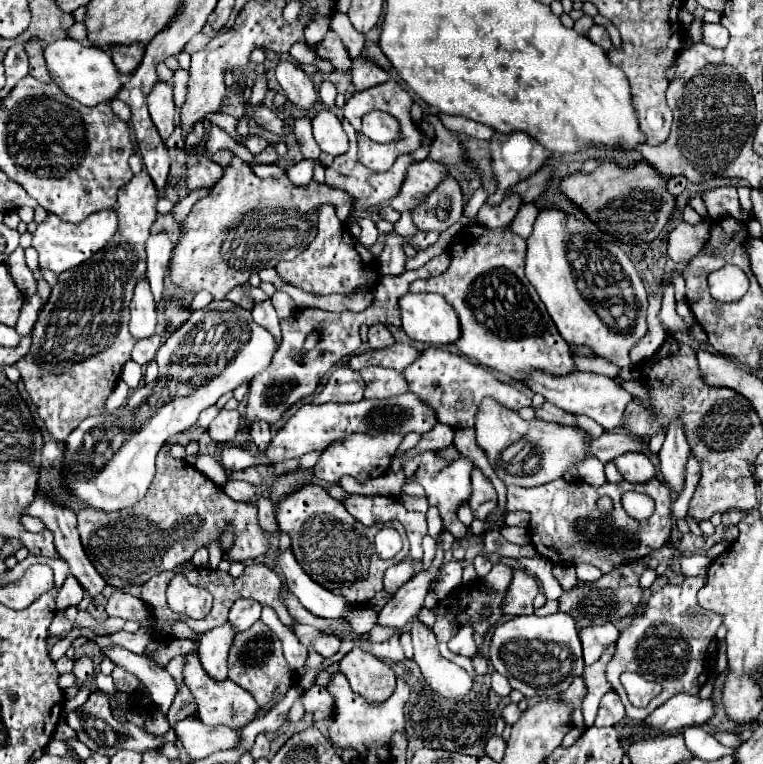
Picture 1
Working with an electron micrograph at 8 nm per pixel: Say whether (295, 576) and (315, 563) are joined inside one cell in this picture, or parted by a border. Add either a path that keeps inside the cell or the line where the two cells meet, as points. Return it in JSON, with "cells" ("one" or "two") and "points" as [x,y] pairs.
{"cells":"two","points":[[291,547],[298,564],[304,569],[304,572],[312,580],[329,589],[330,592],[343,596],[344,600],[347,600],[353,609]]}

